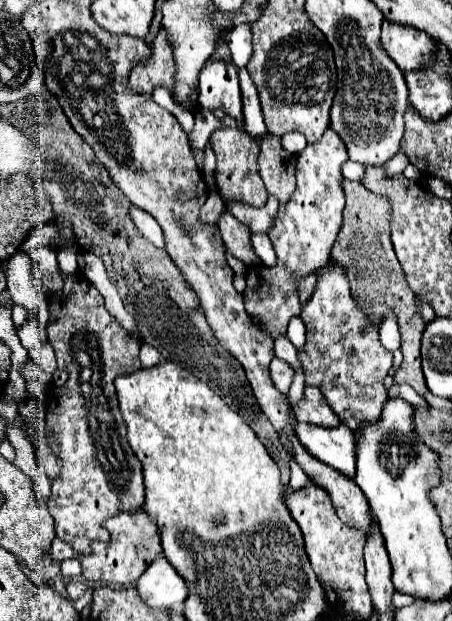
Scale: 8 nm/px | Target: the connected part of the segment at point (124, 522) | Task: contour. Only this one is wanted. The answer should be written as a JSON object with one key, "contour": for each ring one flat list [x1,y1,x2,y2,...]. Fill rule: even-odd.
{"contour":[[144,510,136,512,122,512,110,520,106,520,106,528,110,532,110,542,104,554,80,554,72,546,64,544,60,538,52,542,50,556,54,562,62,562,66,558,76,558,82,564,82,576,92,582,100,584,136,584,136,580,144,574,148,564,162,554,162,544,160,544,160,534,156,524,152,524,146,516]]}

